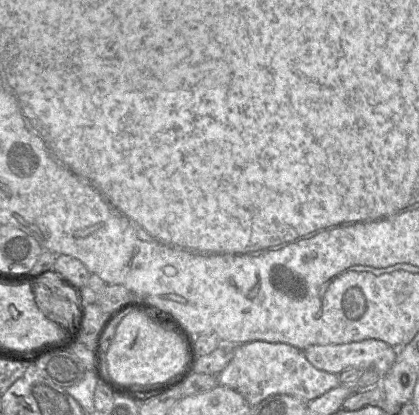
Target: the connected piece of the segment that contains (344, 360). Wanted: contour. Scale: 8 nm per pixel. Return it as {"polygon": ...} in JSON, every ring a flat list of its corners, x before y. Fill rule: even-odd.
{"polygon":[[378,339,332,345,312,345,303,350,317,369,339,374,347,368,375,369,380,376,392,367,397,349]]}

